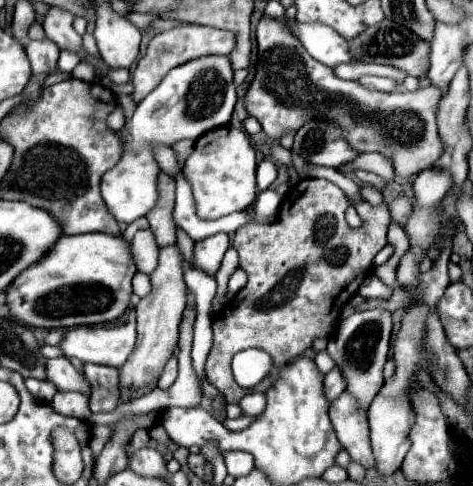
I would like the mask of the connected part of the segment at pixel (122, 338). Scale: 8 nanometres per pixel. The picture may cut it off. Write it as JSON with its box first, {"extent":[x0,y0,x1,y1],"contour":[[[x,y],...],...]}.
{"extent":[58,309,136,368],"contour":[[[132,309],[129,313],[128,324],[124,326],[74,326],[64,330],[62,342],[58,344],[58,348],[62,350],[62,354],[66,358],[78,358],[82,362],[90,362],[90,364],[102,364],[102,366],[114,366],[120,368],[124,366],[126,358],[130,356],[132,348],[136,342],[136,313]]]}

